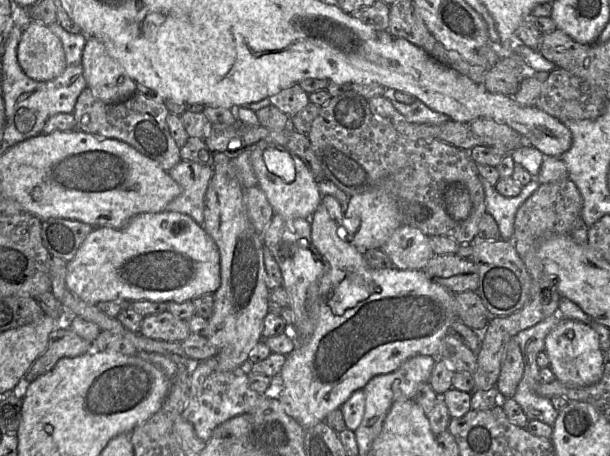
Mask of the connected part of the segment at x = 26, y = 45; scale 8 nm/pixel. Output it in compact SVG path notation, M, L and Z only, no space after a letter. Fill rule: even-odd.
M31 21L23 30L17 58L24 73L34 81L46 82L60 76L66 67L60 39L51 29Z

